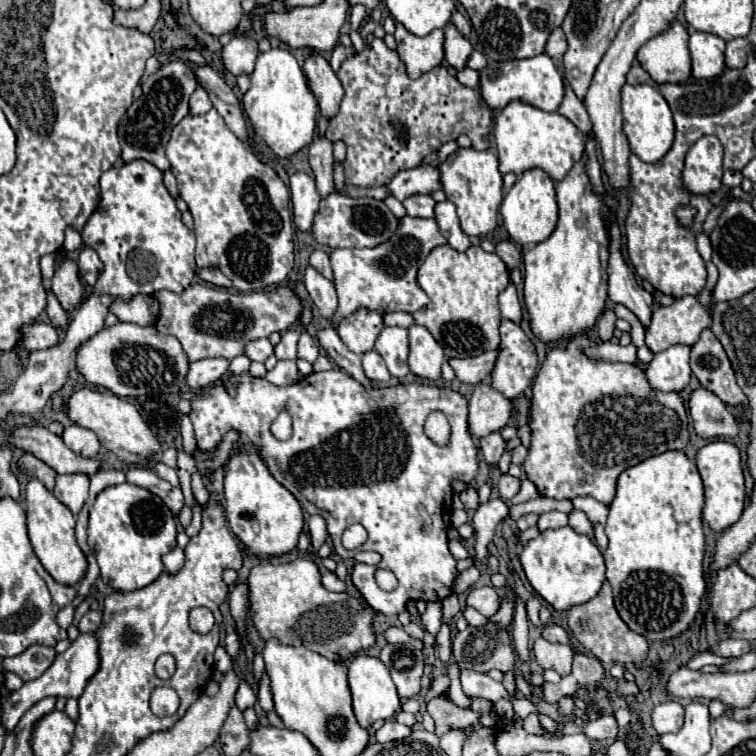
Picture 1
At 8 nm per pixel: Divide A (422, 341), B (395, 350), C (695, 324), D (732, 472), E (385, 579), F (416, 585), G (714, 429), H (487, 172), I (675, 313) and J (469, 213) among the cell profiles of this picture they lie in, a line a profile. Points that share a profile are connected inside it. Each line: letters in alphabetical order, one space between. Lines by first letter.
A
B
C I
D
E
F
G
H J

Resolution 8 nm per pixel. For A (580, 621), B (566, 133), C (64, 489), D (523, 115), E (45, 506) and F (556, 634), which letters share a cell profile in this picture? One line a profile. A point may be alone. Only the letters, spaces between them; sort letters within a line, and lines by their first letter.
A
B D
C
E
F

